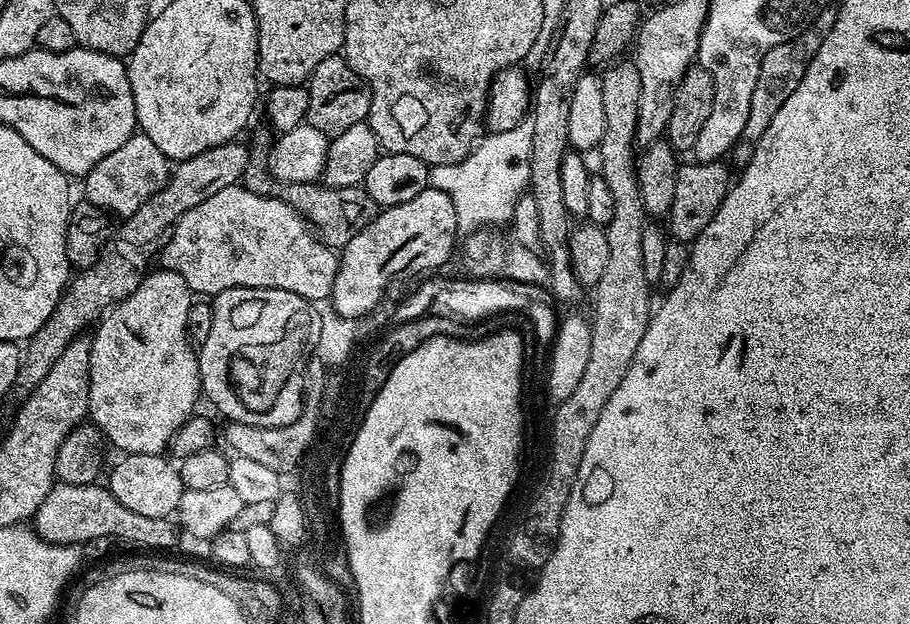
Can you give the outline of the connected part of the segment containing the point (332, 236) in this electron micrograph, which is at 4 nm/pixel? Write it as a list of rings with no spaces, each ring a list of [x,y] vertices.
[[[323,182],[280,184],[278,195],[297,214],[308,221],[312,226],[313,233],[333,250],[343,249],[344,244],[350,242],[350,238],[354,238],[354,234],[362,231],[376,217],[378,211],[375,202],[370,199],[362,186],[331,188],[330,185]]]

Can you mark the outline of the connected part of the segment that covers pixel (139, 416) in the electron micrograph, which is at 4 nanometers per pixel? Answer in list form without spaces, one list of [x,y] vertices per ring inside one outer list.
[[[149,271],[138,290],[119,301],[95,325],[96,334],[90,338],[88,416],[103,439],[124,454],[163,453],[176,431],[197,411],[196,399],[202,396],[198,352],[189,339],[187,322],[194,293],[182,274],[159,271]]]

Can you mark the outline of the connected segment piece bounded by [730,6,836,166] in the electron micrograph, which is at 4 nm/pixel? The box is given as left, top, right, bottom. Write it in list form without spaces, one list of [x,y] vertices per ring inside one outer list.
[[[832,6],[824,8],[816,15],[816,20],[812,23],[811,28],[790,38],[790,42],[782,42],[778,46],[774,46],[764,55],[762,66],[758,70],[758,82],[754,82],[754,94],[750,97],[750,115],[746,118],[743,139],[730,153],[733,165],[736,163],[737,166],[743,166],[750,162],[756,149],[753,142],[760,140],[762,134],[766,134],[766,129],[770,126],[774,114],[778,114],[778,110],[782,110],[782,105],[786,103],[786,98],[790,98],[790,94],[794,94],[794,90],[798,90],[798,82],[802,82],[802,74],[806,74],[806,66],[810,66],[814,54],[818,54],[818,46],[822,46],[824,35],[832,29],[835,21],[836,8]]]

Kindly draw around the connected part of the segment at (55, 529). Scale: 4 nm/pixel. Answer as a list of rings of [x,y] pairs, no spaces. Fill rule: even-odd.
[[[57,482],[53,484],[50,494],[46,494],[46,502],[36,511],[34,527],[44,539],[52,544],[74,544],[85,546],[91,540],[108,540],[113,536],[116,540],[125,540],[128,544],[137,544],[140,550],[164,550],[160,548],[172,548],[176,544],[176,532],[178,528],[171,519],[145,518],[142,514],[134,514],[134,510],[122,506],[118,498],[103,483],[95,482],[84,485],[72,485]]]

